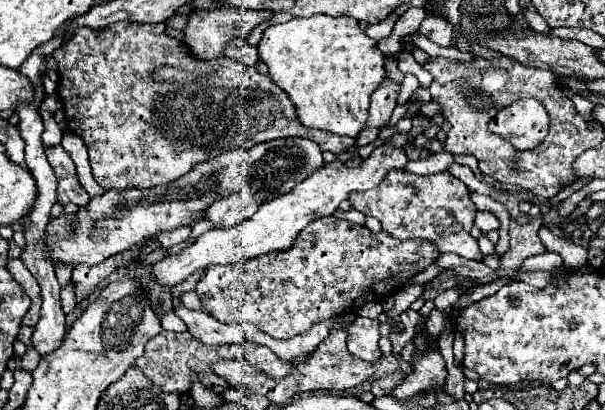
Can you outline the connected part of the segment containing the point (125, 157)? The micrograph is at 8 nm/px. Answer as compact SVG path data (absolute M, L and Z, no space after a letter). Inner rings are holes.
M121 21L121 25L111 25L109 29L105 29L105 33L101 31L93 31L93 29L81 29L81 33L75 33L71 41L67 41L65 45L61 45L61 49L57 49L53 53L53 59L57 61L57 71L59 71L59 87L57 87L57 95L63 103L63 113L65 113L65 123L67 123L67 129L73 131L75 135L79 135L87 149L89 149L89 163L91 163L91 171L93 171L93 177L95 181L103 187L103 189L113 189L113 191L127 191L127 189L151 189L151 187L157 187L157 185L169 185L173 183L175 179L183 177L185 173L189 173L193 169L193 165L201 163L201 161L209 161L209 159L215 159L217 155L229 151L229 149L237 149L237 147L243 147L243 149L249 149L257 143L263 143L263 141L271 141L271 139L281 139L281 137L303 137L303 139L311 139L319 145L321 151L331 151L335 155L343 153L347 147L351 147L355 143L355 139L349 139L349 137L339 137L339 135L329 135L325 131L315 131L315 129L305 129L295 113L293 113L293 103L289 101L289 97L285 97L285 93L281 93L281 89L271 81L269 75L261 75L257 71L257 67L249 67L241 61L235 61L231 57L221 57L221 59L215 59L215 61L197 61L195 57L191 57L189 51L185 51L185 43L179 41L179 39L173 39L165 33L165 23L157 23L157 25L133 25L131 21ZM159 67L177 67L177 69L183 69L183 71L189 71L197 77L195 83L187 83L187 85L181 85L181 83L169 83L169 81L155 81L153 73L159 69Z

